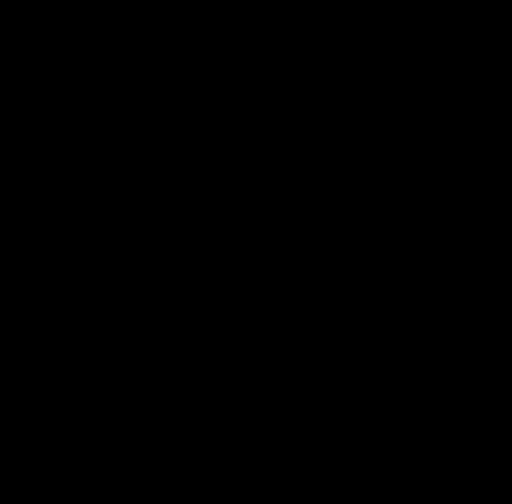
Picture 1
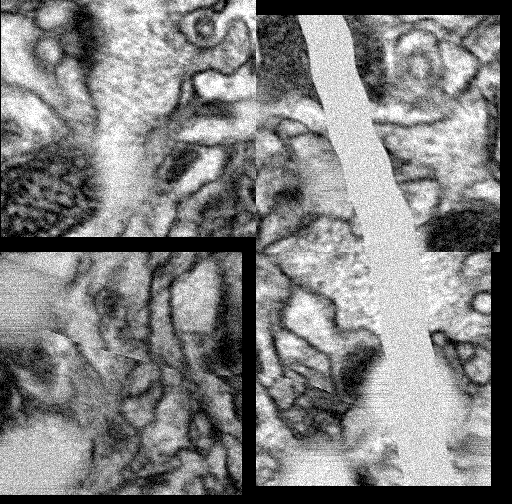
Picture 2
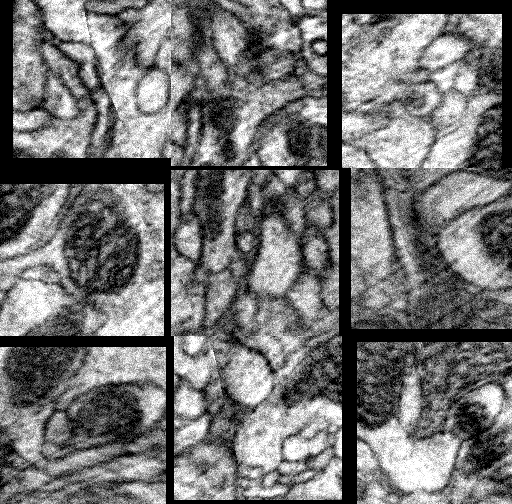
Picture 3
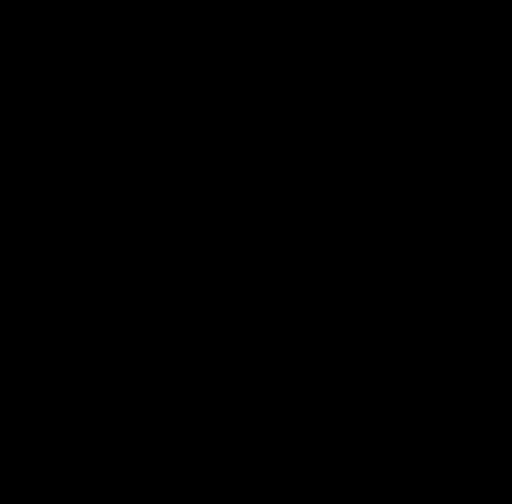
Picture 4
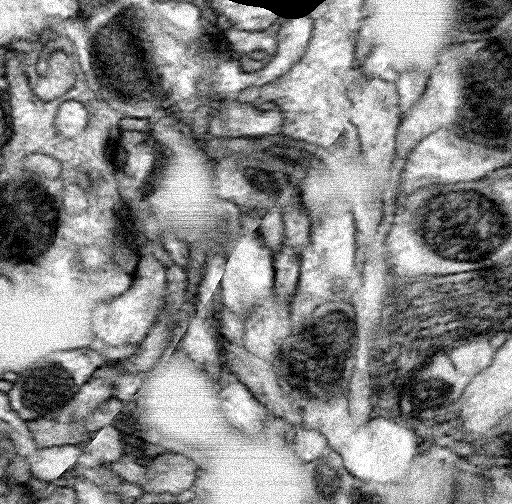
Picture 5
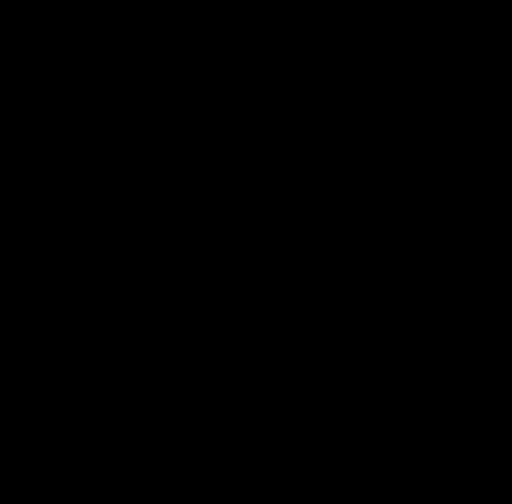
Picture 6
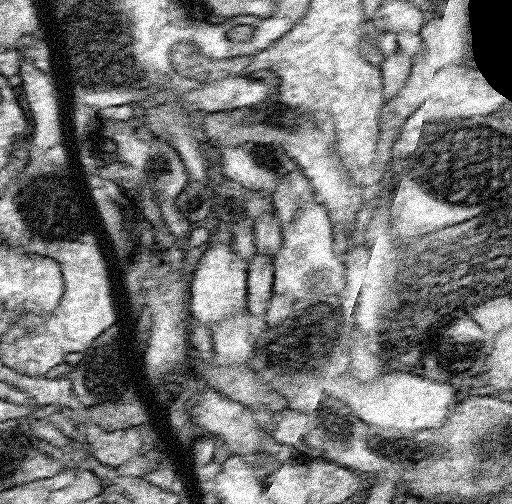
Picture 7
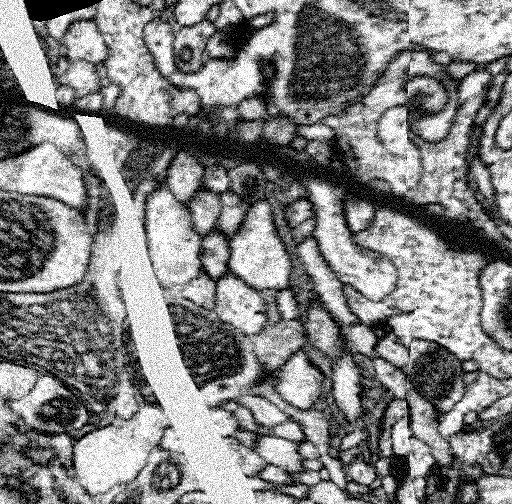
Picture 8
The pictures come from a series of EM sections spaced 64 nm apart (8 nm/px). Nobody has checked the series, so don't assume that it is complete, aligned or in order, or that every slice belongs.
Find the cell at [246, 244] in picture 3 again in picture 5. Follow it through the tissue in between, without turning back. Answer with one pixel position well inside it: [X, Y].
[179, 251]

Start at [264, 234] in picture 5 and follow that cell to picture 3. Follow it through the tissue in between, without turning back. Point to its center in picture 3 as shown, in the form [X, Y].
[295, 207]

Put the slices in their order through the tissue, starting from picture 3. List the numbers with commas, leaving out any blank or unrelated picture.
3, 8, 5, 7, 2

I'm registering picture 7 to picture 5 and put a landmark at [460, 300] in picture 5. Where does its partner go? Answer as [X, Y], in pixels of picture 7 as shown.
[472, 250]

